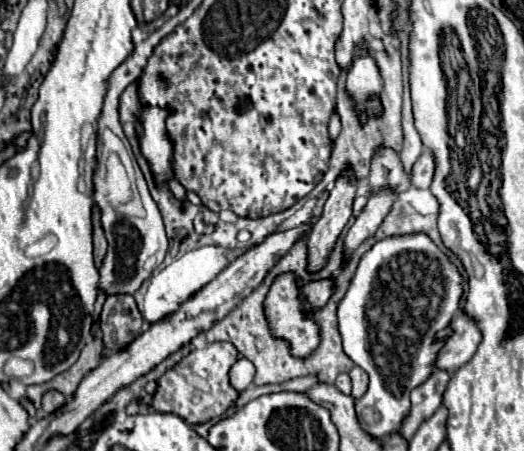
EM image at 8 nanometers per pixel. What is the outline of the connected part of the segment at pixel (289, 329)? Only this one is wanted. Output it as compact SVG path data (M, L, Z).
M281 274L273 282L267 298L265 298L265 314L271 326L271 332L277 338L285 338L291 342L291 354L293 356L309 356L317 344L319 344L319 326L305 318L301 314L301 302L299 302L299 288L295 286L295 276L293 274Z

